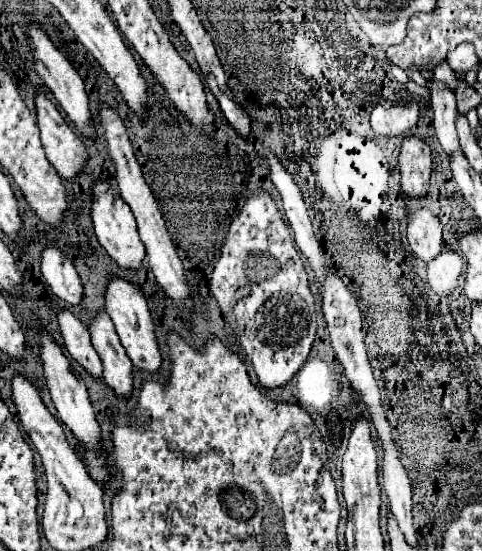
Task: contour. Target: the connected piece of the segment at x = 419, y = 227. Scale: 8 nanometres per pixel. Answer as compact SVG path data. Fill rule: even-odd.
M419 209L409 217L407 225L407 239L413 249L413 253L423 259L425 263L433 261L437 253L443 249L443 237L441 237L441 223L429 209Z

